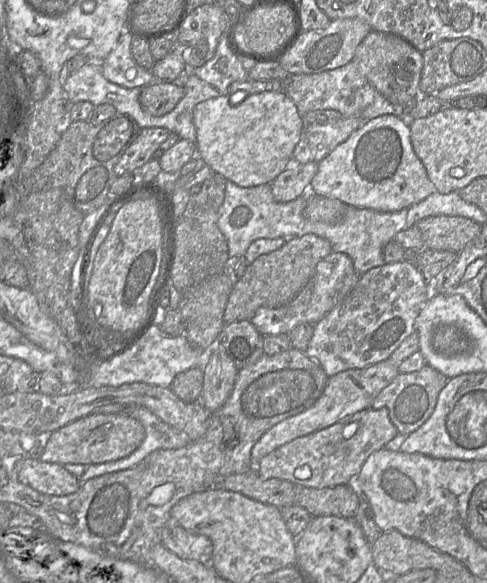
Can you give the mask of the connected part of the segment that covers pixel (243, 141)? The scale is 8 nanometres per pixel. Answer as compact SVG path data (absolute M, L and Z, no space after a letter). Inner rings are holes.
M264 91L248 94L238 105L229 103L229 95L220 95L198 103L193 110L195 146L199 157L216 175L242 187L270 184L292 164L292 155L303 130L303 119L285 92Z

